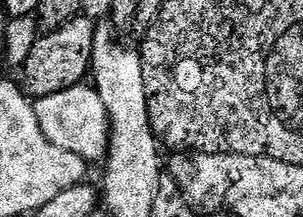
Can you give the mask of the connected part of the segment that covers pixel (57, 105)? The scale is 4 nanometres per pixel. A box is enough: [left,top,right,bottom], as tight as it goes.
[33,82,109,164]

